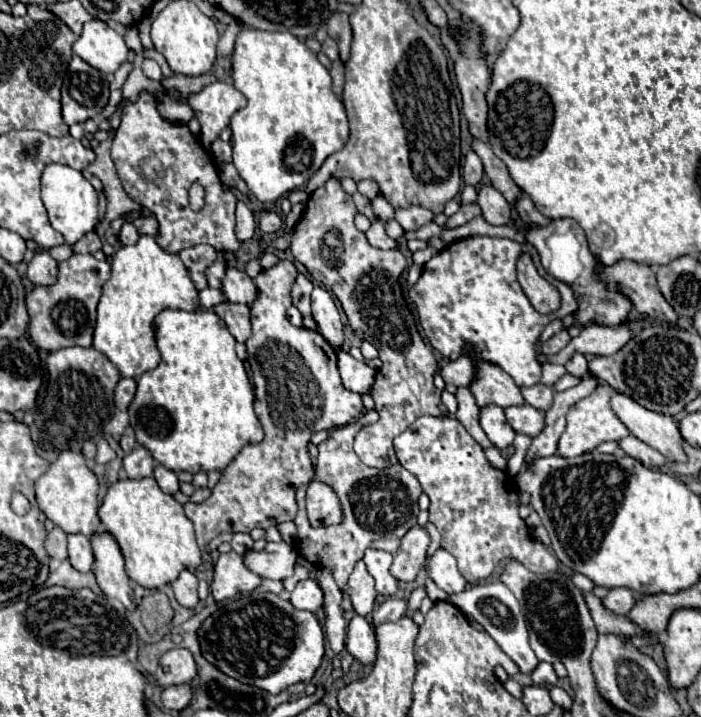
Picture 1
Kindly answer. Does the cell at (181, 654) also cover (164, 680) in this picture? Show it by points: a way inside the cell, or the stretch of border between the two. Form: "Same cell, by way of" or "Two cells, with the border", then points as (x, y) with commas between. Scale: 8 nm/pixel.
Same cell, by way of (174, 670)

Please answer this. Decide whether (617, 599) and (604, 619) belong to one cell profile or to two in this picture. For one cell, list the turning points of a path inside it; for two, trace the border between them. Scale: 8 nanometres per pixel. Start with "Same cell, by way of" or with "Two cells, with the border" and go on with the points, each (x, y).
Two cells, with the border (602, 599), (603, 605), (605, 605), (607, 609), (613, 611), (613, 613), (622, 616), (628, 616)

